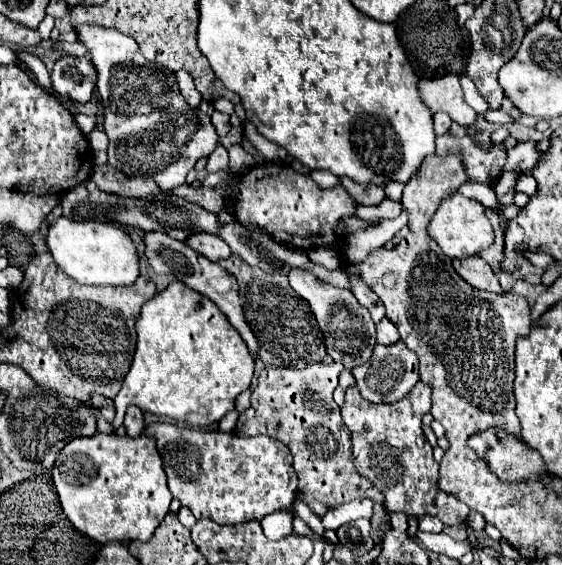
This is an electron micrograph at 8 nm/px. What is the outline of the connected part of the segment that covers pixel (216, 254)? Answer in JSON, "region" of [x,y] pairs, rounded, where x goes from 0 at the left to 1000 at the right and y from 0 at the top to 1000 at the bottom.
{"region":[[[372,412],[340,416],[329,430],[333,430],[340,441],[347,441],[351,448],[365,451],[368,458],[375,458],[375,462],[393,462],[393,458],[411,455],[407,434],[397,430],[397,423],[390,423],[390,419],[383,419],[383,416],[372,416]]]}

